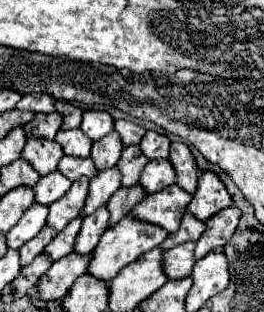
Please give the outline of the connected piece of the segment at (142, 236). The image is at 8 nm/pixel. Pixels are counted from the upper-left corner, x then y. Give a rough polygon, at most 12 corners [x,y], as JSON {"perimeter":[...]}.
{"perimeter":[[125,215],[101,235],[87,271],[111,281],[161,245],[165,229]]}

